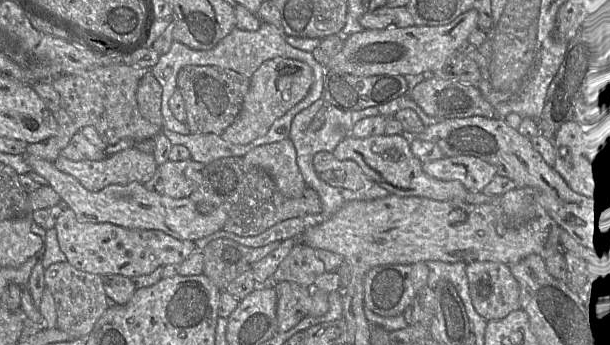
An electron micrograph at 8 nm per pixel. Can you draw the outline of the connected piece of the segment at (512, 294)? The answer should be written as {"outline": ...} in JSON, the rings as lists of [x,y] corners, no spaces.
{"outline":[[[472,261],[467,263],[466,274],[472,303],[487,321],[500,320],[521,309],[519,283],[509,264]]]}

